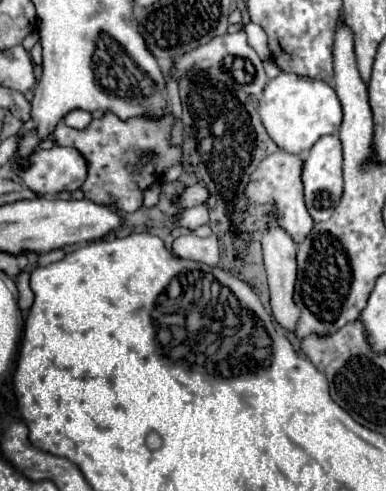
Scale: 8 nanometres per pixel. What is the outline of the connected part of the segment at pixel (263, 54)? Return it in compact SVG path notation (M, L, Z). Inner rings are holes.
M248 23L248 25L244 25L244 31L246 31L246 37L248 37L248 45L258 53L258 57L262 61L270 59L270 51L268 51L266 35L264 35L262 27L258 27L256 23Z

